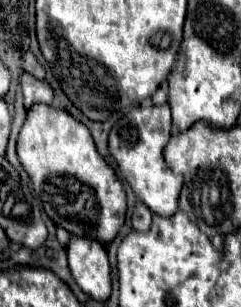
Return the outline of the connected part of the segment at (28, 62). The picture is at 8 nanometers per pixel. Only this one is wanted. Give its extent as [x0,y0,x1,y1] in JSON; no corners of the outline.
[21,52,45,78]

